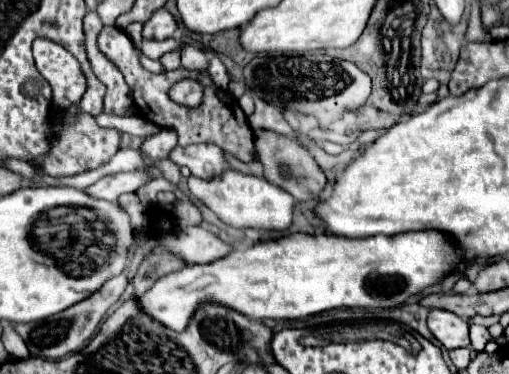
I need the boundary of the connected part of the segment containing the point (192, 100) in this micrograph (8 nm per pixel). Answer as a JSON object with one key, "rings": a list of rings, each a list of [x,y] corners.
{"rings":[[[181,80],[181,82],[177,82],[177,86],[169,94],[179,104],[197,106],[201,102],[203,90],[201,90],[201,84],[195,82],[195,80]]]}

